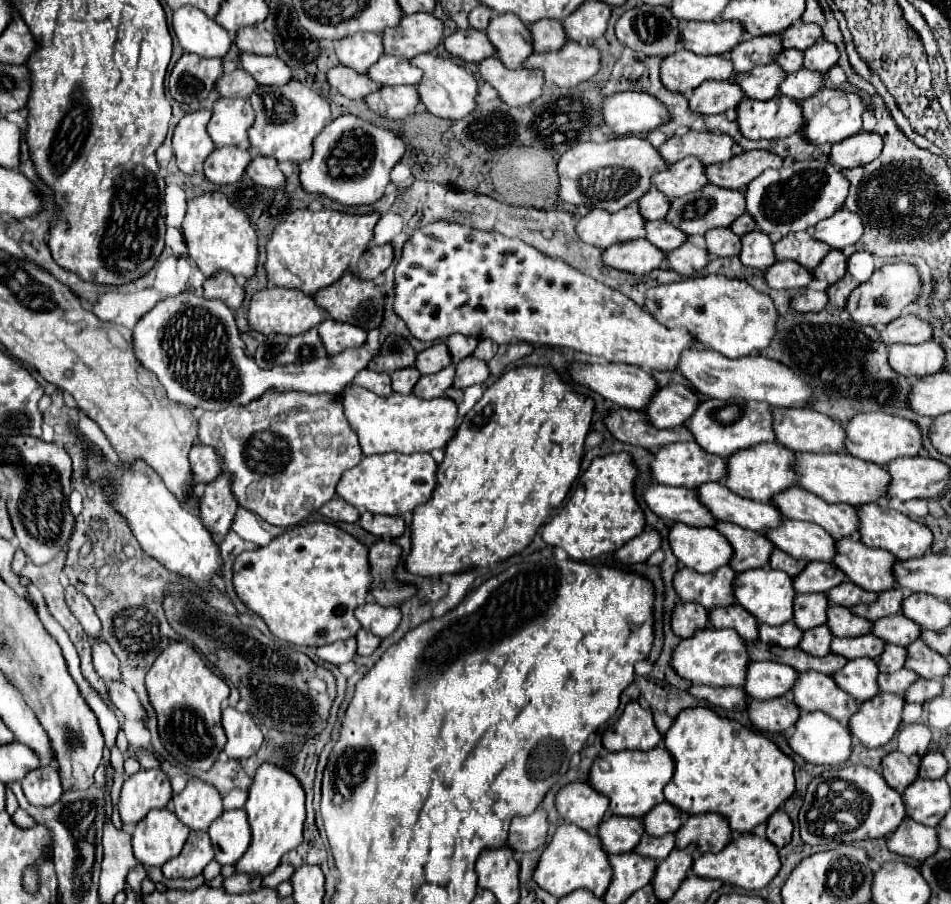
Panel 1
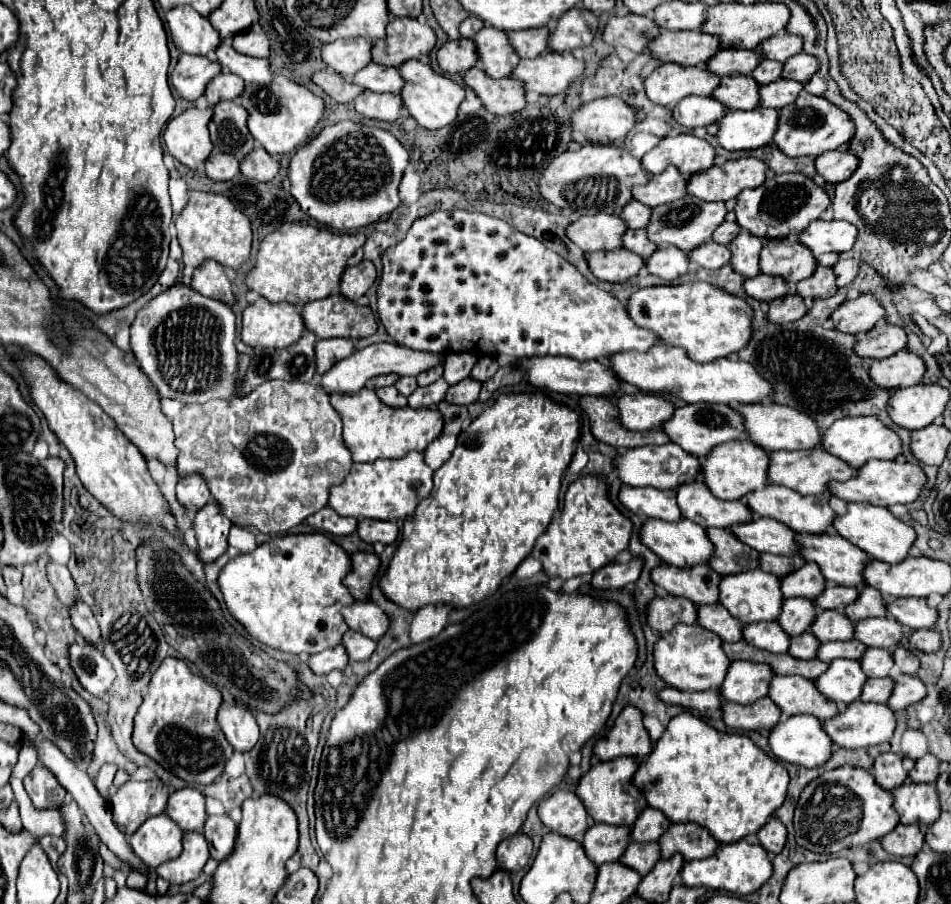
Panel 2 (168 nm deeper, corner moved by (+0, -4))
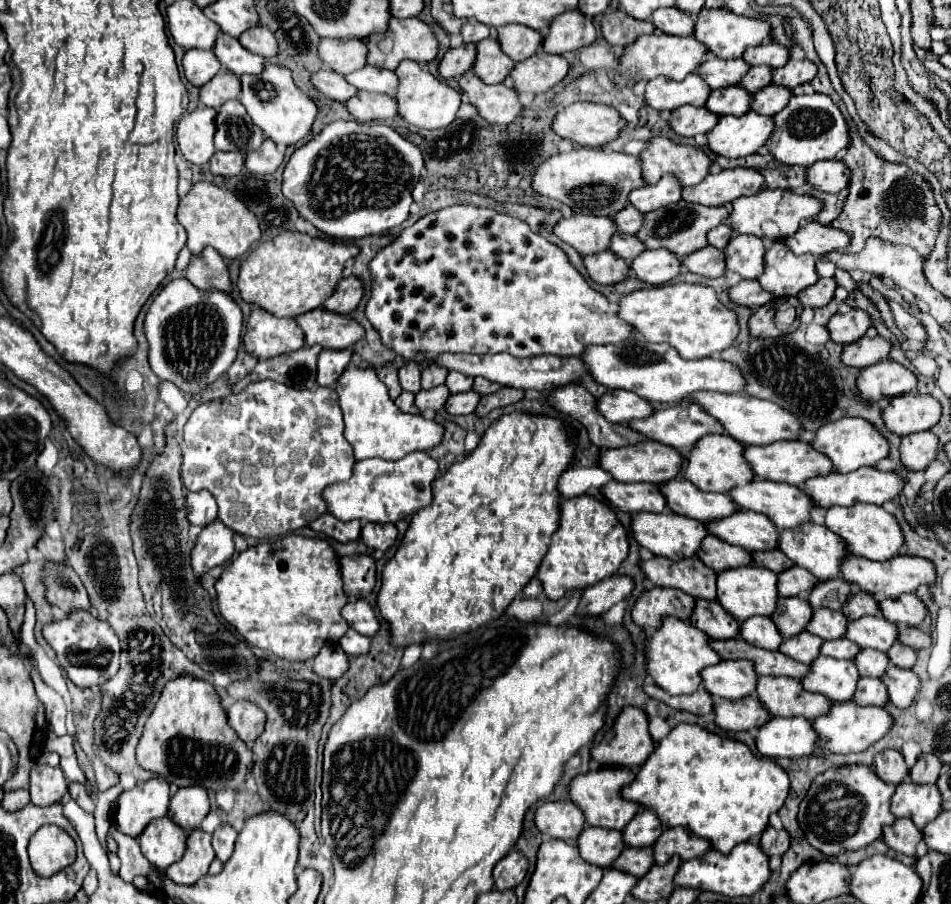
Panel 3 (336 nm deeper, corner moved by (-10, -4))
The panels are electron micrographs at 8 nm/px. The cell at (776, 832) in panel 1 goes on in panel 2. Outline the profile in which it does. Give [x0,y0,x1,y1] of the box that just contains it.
[757,817,787,853]

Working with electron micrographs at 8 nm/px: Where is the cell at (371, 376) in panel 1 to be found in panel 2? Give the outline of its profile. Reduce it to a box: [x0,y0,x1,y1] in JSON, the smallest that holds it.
[375,387,407,407]

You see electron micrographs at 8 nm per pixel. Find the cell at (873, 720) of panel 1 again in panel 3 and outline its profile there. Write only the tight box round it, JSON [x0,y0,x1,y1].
[813,701,893,755]

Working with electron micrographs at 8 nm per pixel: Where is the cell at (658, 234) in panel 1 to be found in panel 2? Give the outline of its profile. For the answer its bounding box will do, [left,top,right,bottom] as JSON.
[623,229,657,257]

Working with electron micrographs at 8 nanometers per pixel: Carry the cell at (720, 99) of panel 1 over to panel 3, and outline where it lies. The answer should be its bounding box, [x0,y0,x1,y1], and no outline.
[669,105,719,137]

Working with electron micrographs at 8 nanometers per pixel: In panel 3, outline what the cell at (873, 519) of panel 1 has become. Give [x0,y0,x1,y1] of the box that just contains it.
[825,503,903,561]

